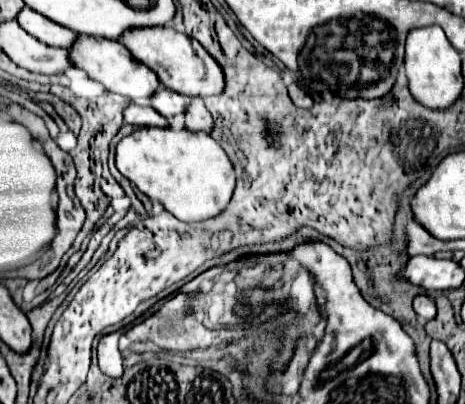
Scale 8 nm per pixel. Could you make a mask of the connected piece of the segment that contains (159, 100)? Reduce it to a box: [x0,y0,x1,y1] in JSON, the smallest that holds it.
[152,88,188,118]

